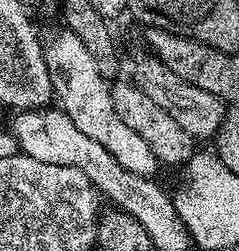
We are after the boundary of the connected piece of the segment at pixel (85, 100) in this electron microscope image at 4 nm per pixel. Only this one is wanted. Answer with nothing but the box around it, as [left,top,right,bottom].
[44,28,159,178]

